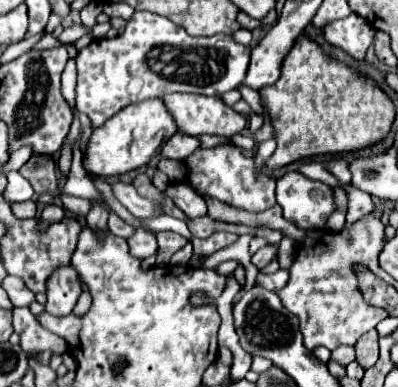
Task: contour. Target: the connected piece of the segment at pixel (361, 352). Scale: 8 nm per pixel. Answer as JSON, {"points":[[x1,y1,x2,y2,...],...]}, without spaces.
{"points":[[370,330,356,343,356,361,365,370,372,367,378,360,378,332]]}

